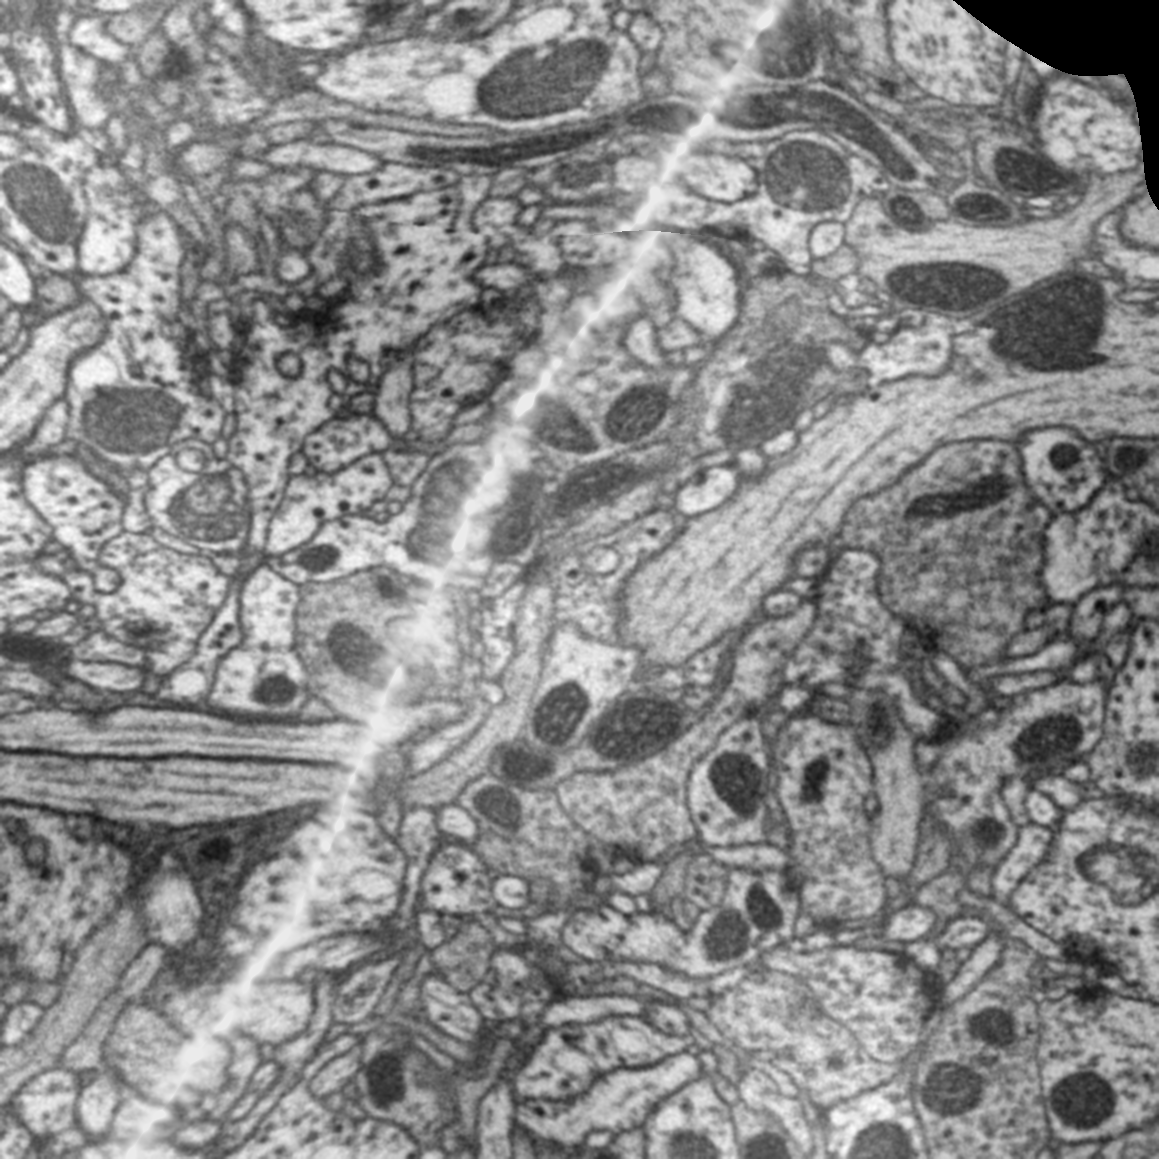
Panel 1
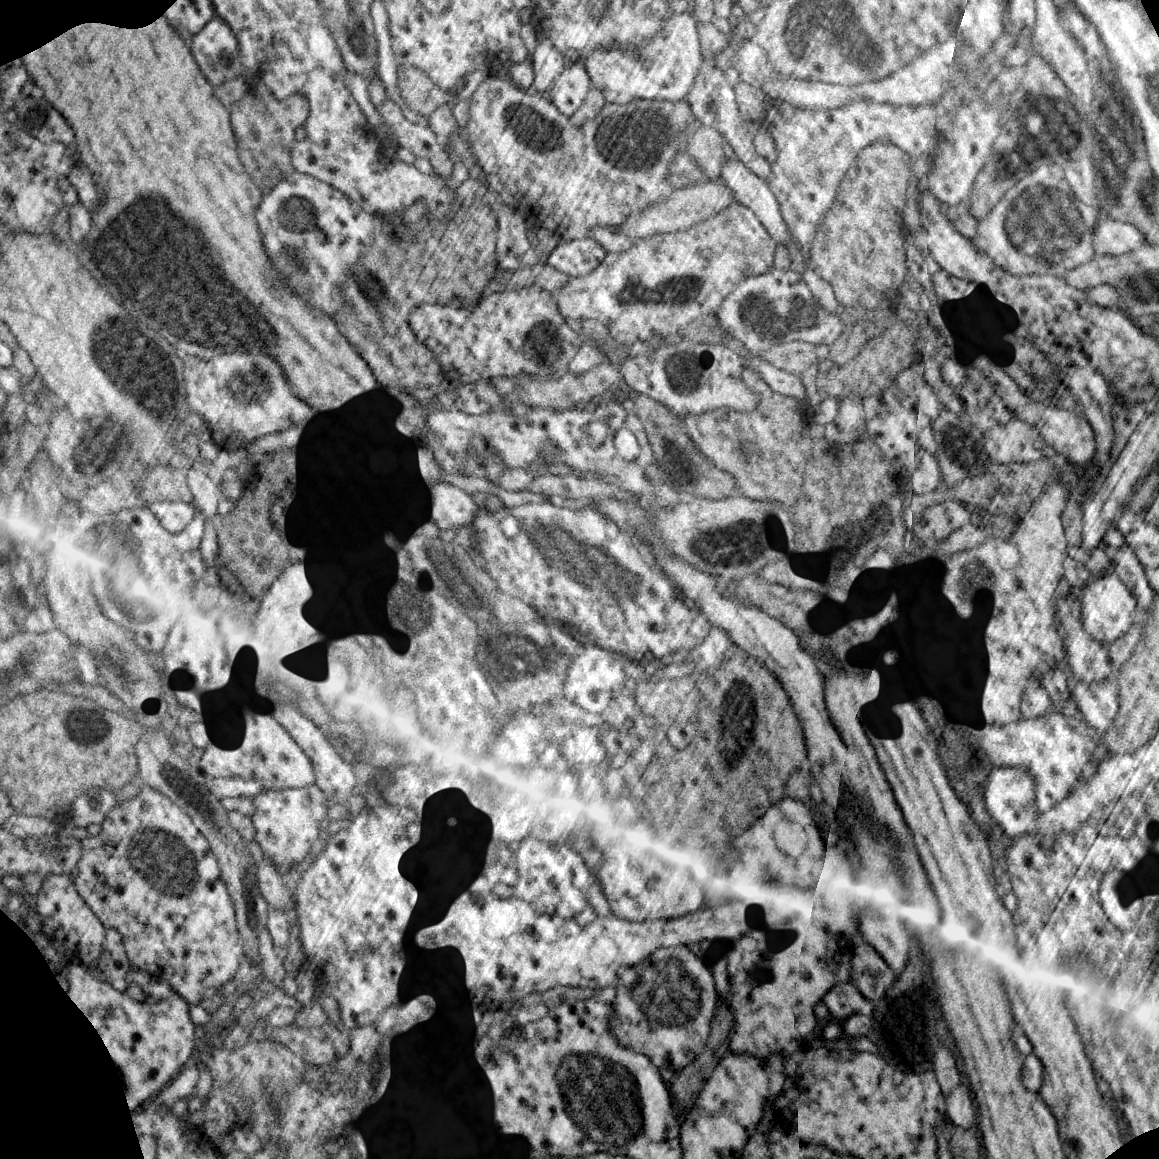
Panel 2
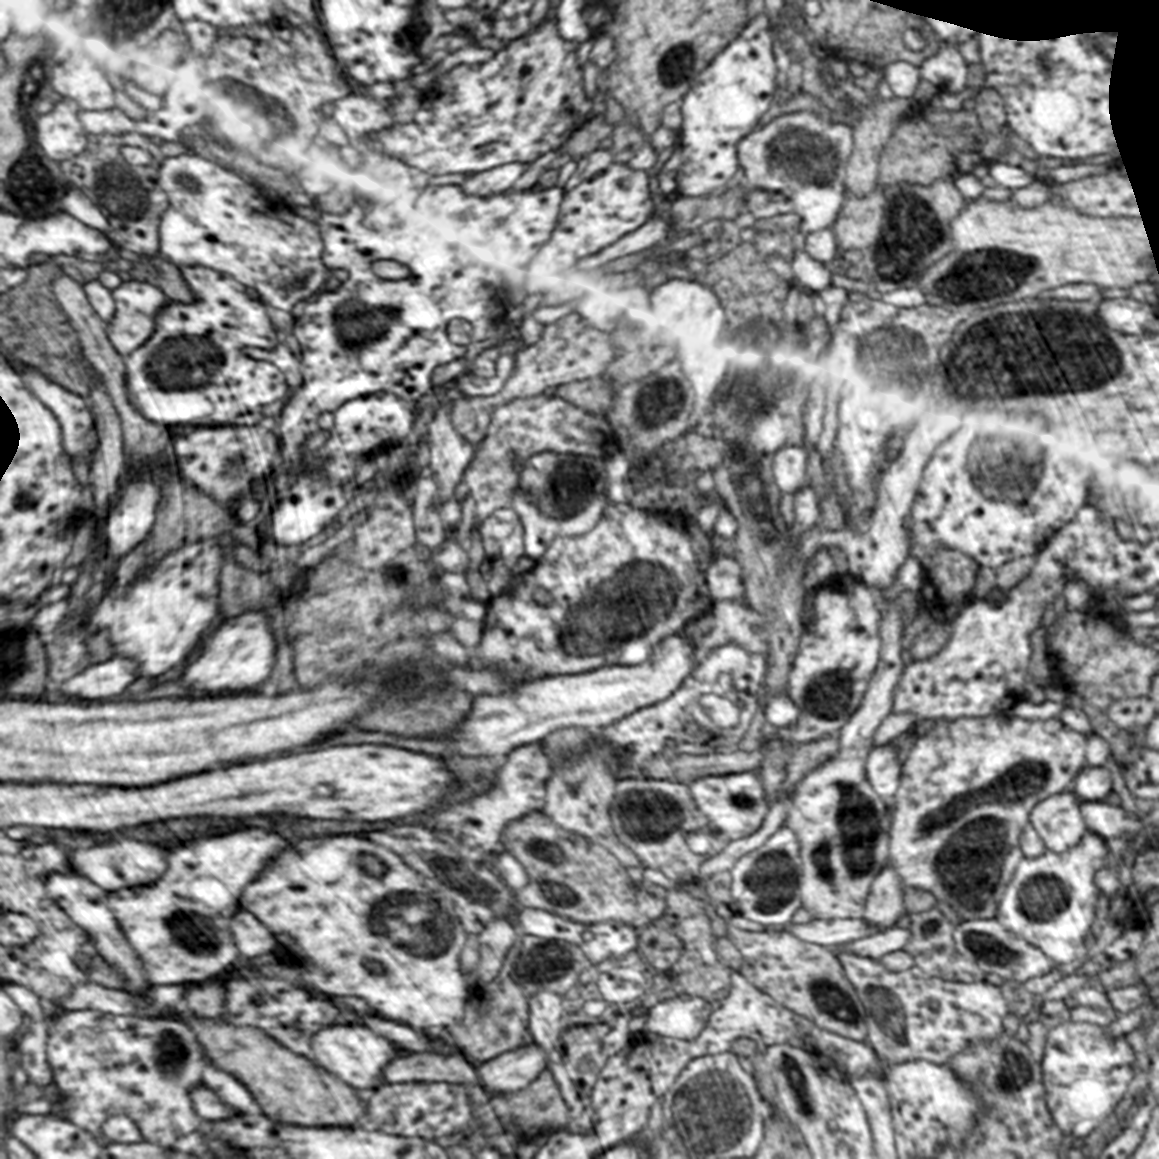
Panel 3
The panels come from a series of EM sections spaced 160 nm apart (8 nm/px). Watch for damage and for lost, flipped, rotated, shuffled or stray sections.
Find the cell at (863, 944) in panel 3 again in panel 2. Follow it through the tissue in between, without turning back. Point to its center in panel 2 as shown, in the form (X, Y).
(712, 99)

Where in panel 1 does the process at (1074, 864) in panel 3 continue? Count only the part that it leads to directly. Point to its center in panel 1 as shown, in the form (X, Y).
(1034, 842)

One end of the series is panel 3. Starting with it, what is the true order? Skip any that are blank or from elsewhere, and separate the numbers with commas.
3, 2, 1

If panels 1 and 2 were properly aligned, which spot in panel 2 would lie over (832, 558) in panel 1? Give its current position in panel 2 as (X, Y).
(466, 375)

